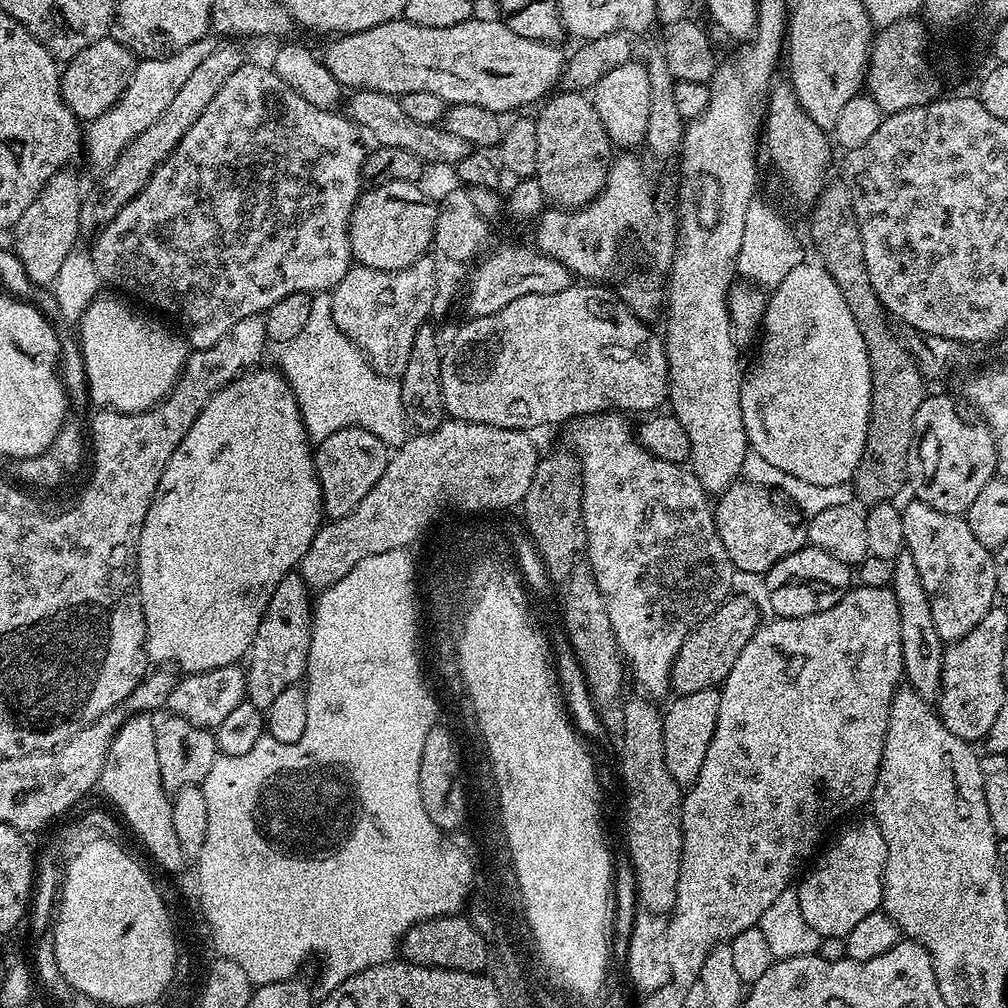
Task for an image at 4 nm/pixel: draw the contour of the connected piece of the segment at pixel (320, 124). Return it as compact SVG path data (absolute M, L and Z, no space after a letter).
M246 62L238 70L234 70L234 74L230 74L230 78L226 78L226 82L222 86L222 90L218 90L218 94L214 94L214 102L210 102L210 106L206 106L206 111L202 113L202 118L198 118L198 122L194 122L194 126L190 126L190 130L186 130L186 134L182 138L182 142L178 142L178 146L163 162L154 170L154 174L146 182L146 186L137 196L130 202L126 202L126 206L122 206L122 210L118 210L116 217L105 224L103 228L95 233L92 248L90 247L90 255L92 258L92 267L96 269L96 273L100 276L101 281L105 285L113 284L116 288L121 288L129 297L137 296L140 300L145 300L148 304L153 304L156 308L161 308L164 312L169 312L175 323L182 329L183 335L186 337L189 345L193 349L209 348L214 346L214 342L218 342L230 330L230 326L234 326L234 322L242 322L242 318L250 318L258 316L268 311L270 306L274 306L274 302L282 302L282 298L286 298L286 294L294 294L295 292L307 292L309 294L324 294L335 288L338 282L342 282L342 278L348 273L348 269L353 267L354 261L352 251L350 250L350 234L348 233L348 219L356 205L356 199L360 197L362 191L362 177L360 167L364 165L366 155L366 147L360 141L362 132L357 125L353 124L347 115L341 114L339 111L319 108L310 102L306 102L306 98L302 98L302 94L298 94L286 82L282 82L282 78L278 78L278 74L272 71L271 67L260 64L252 64Z

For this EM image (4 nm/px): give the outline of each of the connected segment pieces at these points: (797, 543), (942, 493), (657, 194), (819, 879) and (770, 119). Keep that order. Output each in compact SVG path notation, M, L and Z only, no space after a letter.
M737 478L726 491L719 493L714 515L718 538L722 538L722 546L726 546L726 554L730 554L737 573L769 572L786 554L794 554L808 544L808 526L800 507L786 494L743 478Z
M928 394L925 395L922 406L918 406L918 414L914 414L912 449L908 455L907 487L910 492L912 488L911 495L926 502L926 506L934 506L934 510L942 510L942 514L964 516L974 498L978 498L982 486L986 486L986 482L990 482L997 475L996 443L983 416L967 403L957 400L952 396Z
M620 154L613 159L608 168L608 177L602 190L588 204L581 208L545 207L535 221L535 247L546 256L552 256L562 266L566 266L573 277L584 282L604 282L607 276L616 272L620 264L620 255L628 242L634 244L637 240L644 243L644 256L657 268L661 274L667 273L672 266L672 259L676 253L676 238L678 235L678 208L674 203L674 196L664 188L656 185L652 172L639 160L636 154Z
M865 818L861 824L850 825L821 854L820 861L809 870L808 877L799 881L796 893L802 906L802 918L806 918L822 938L848 936L860 919L881 907L885 862L886 838L882 838L882 830L876 821Z
M773 83L766 97L766 115L762 121L762 142L768 146L772 164L780 171L788 192L800 204L812 206L824 193L824 185L830 179L828 163L832 160L832 144L828 141L829 133L818 126L802 110L794 94L791 83Z

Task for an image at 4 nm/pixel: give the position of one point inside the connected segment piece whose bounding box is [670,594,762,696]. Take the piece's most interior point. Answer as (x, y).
(708, 654)

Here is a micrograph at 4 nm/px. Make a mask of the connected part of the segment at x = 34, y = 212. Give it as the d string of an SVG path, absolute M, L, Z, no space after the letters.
M71 167L62 169L26 206L22 218L10 230L12 243L10 248L21 259L23 269L32 283L41 286L52 286L58 278L58 270L62 270L62 262L71 252L77 251L76 239L82 236L80 226L80 208L84 205L85 197L80 196L80 176L72 172Z

